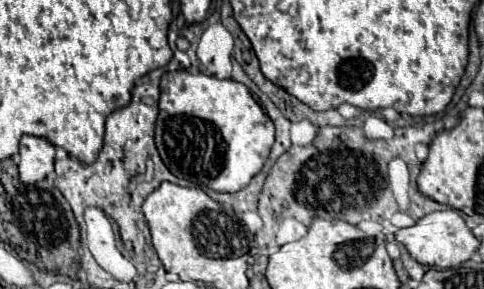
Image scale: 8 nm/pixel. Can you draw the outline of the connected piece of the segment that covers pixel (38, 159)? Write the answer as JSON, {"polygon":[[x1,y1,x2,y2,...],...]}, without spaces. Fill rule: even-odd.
{"polygon":[[24,135,20,139,18,173,22,183,36,183,54,171,56,147,42,137]]}

